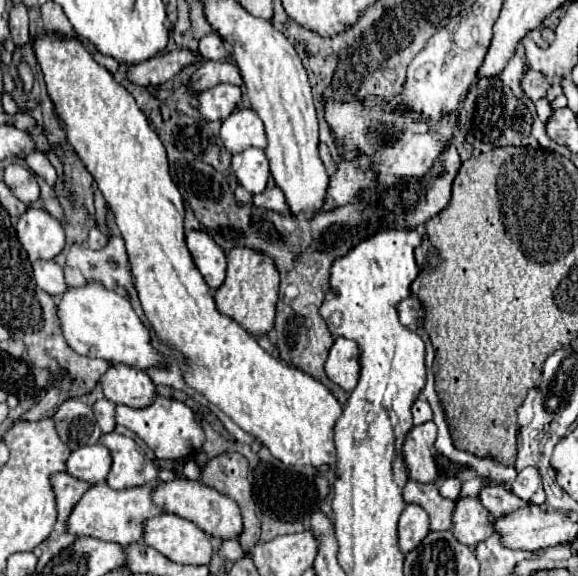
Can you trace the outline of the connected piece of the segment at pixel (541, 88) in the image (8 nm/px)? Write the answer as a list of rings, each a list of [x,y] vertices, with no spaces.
[[[527,68],[521,76],[521,82],[519,82],[523,94],[531,100],[531,102],[537,102],[541,98],[547,98],[547,92],[549,92],[549,80],[541,74],[541,72],[535,72],[531,68]]]

